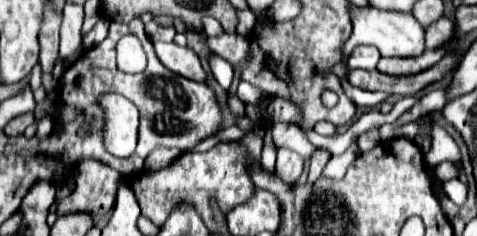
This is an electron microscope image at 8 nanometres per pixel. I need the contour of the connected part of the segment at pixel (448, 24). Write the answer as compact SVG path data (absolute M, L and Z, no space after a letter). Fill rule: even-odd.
M440 17L432 25L428 25L424 29L424 33L426 33L426 45L440 47L454 35L454 23L450 19L446 19L446 17Z

